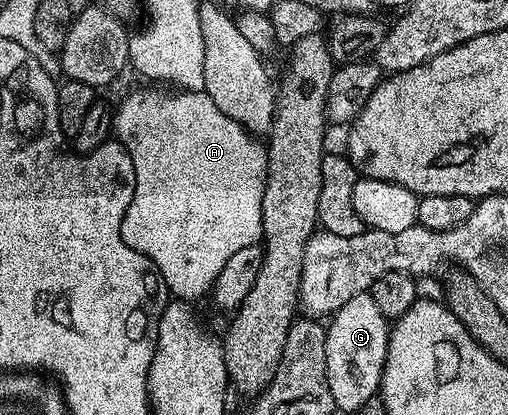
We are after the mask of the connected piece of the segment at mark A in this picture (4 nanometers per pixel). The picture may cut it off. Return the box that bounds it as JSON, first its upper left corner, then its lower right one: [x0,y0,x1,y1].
[114,90,268,304]

